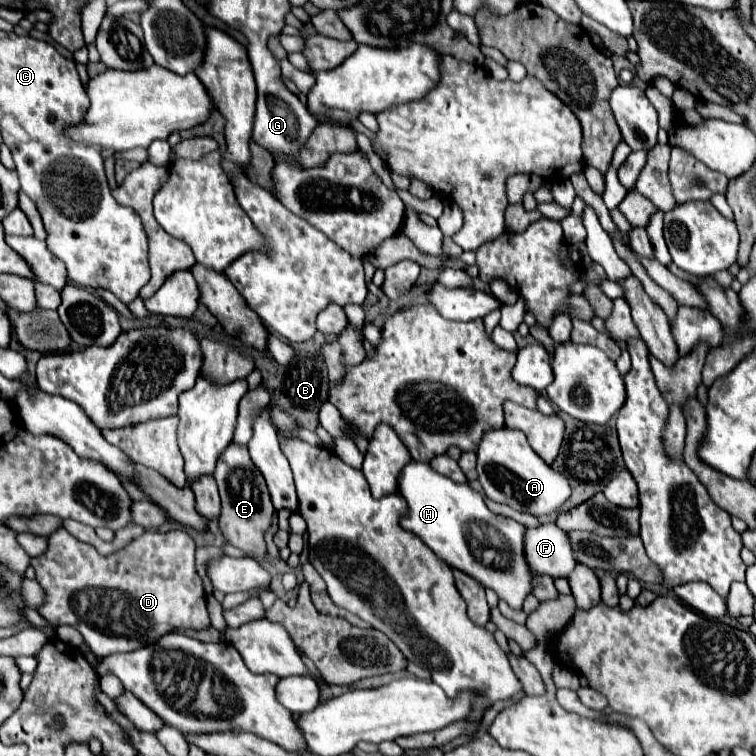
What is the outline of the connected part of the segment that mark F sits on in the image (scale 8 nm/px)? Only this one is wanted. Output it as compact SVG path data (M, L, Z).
M554 523L526 529L524 559L532 573L550 577L568 577L572 567L576 567L576 559L568 547L568 537Z

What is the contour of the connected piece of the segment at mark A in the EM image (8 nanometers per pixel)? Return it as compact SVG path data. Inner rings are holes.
M498 429L484 435L478 449L478 481L482 483L484 493L496 503L504 503L516 511L530 513L534 517L550 515L560 511L564 501L570 497L568 479L546 465L528 445L526 435L518 429ZM510 483L510 493L506 485Z

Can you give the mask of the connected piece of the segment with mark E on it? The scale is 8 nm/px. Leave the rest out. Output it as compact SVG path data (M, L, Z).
M232 443L218 457L214 477L216 477L218 489L220 489L220 499L222 499L222 513L218 517L218 523L220 523L220 531L222 531L224 539L230 545L242 549L248 557L256 557L256 555L266 557L264 533L270 529L276 509L270 501L270 493L268 493L262 473L256 469L256 465L252 463L252 459L248 455L248 447Z

